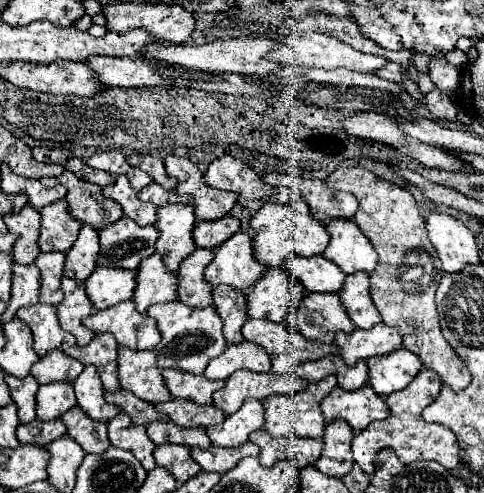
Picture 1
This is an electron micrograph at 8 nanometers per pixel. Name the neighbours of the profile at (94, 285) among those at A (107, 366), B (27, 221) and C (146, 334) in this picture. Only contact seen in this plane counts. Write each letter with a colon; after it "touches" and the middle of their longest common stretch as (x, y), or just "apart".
A: apart
B: apart
C: touches (113, 305)

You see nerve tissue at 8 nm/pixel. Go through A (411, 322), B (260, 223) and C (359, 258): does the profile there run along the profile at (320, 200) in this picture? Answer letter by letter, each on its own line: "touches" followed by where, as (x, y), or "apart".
A: touches (344, 191)
B: touches (311, 214)
C: touches (339, 219)

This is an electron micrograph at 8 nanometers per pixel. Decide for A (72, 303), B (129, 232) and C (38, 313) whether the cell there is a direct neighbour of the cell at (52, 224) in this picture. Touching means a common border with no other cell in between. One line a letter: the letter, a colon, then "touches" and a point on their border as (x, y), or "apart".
A: apart
B: apart
C: apart

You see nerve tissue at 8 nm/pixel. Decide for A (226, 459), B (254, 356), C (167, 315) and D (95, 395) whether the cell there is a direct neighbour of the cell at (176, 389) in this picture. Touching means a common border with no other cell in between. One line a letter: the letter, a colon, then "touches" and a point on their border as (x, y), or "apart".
A: apart
B: touches (212, 379)
C: touches (182, 372)
D: apart

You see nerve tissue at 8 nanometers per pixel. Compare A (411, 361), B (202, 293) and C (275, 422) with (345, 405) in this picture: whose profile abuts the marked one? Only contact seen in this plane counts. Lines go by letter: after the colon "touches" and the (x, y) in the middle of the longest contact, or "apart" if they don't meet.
A: touches (374, 392)
B: apart
C: touches (321, 402)

